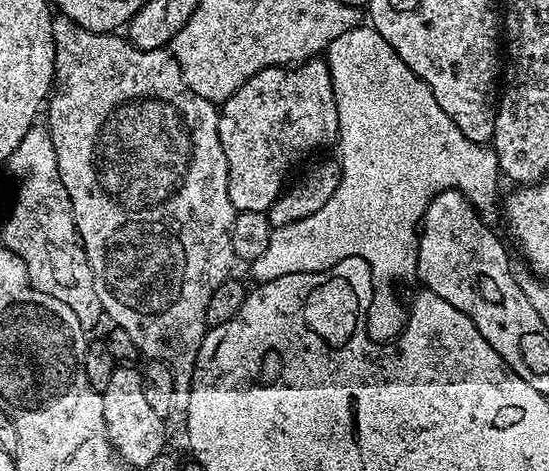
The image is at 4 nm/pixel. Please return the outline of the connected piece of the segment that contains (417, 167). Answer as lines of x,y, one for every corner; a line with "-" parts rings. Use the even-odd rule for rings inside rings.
358,24
356,27
347,30
343,35
339,35
339,39
332,41
327,50
327,64
335,91
335,103
339,111
339,127
337,128
337,140
335,142
336,148
341,148
341,157
339,156
341,182
339,187
335,187
335,195
331,195
331,199
327,199
327,203
323,203
323,207
319,207
319,211
315,211
315,215
307,215
307,219
299,219
299,223
291,223
287,227
274,229
271,235
271,243
267,243
267,251
263,251
263,255
259,255
259,259
251,262
251,269
257,276
256,280
262,282
279,279
279,275
287,275
288,273
318,273
324,269
330,269
335,263
340,261
349,263
352,262
352,257
358,257
359,260
366,261
369,264
369,273
373,276
374,291
379,296
385,297
386,309
373,309
370,313
367,313
367,328
370,334
378,335
377,333
383,332
398,335
405,329
407,313
403,308
403,301
401,305
400,299
393,294
393,284
396,281
403,280
404,277
412,278
416,274
419,226
431,199
435,199
435,195
439,195
448,189
457,189
468,201
472,201
474,206
493,205
497,201
499,170
497,168
497,156
493,154
492,148
488,144
467,139
459,131
459,127
455,127
455,123
445,114
443,107
439,107
439,103
435,103
435,95
431,95
431,87
427,87
427,83
419,80
411,71
411,67
407,67
407,63
403,63
403,59
399,59
399,55
391,47
391,43
387,43
387,39
383,39
383,35
379,35
377,29
364,24

